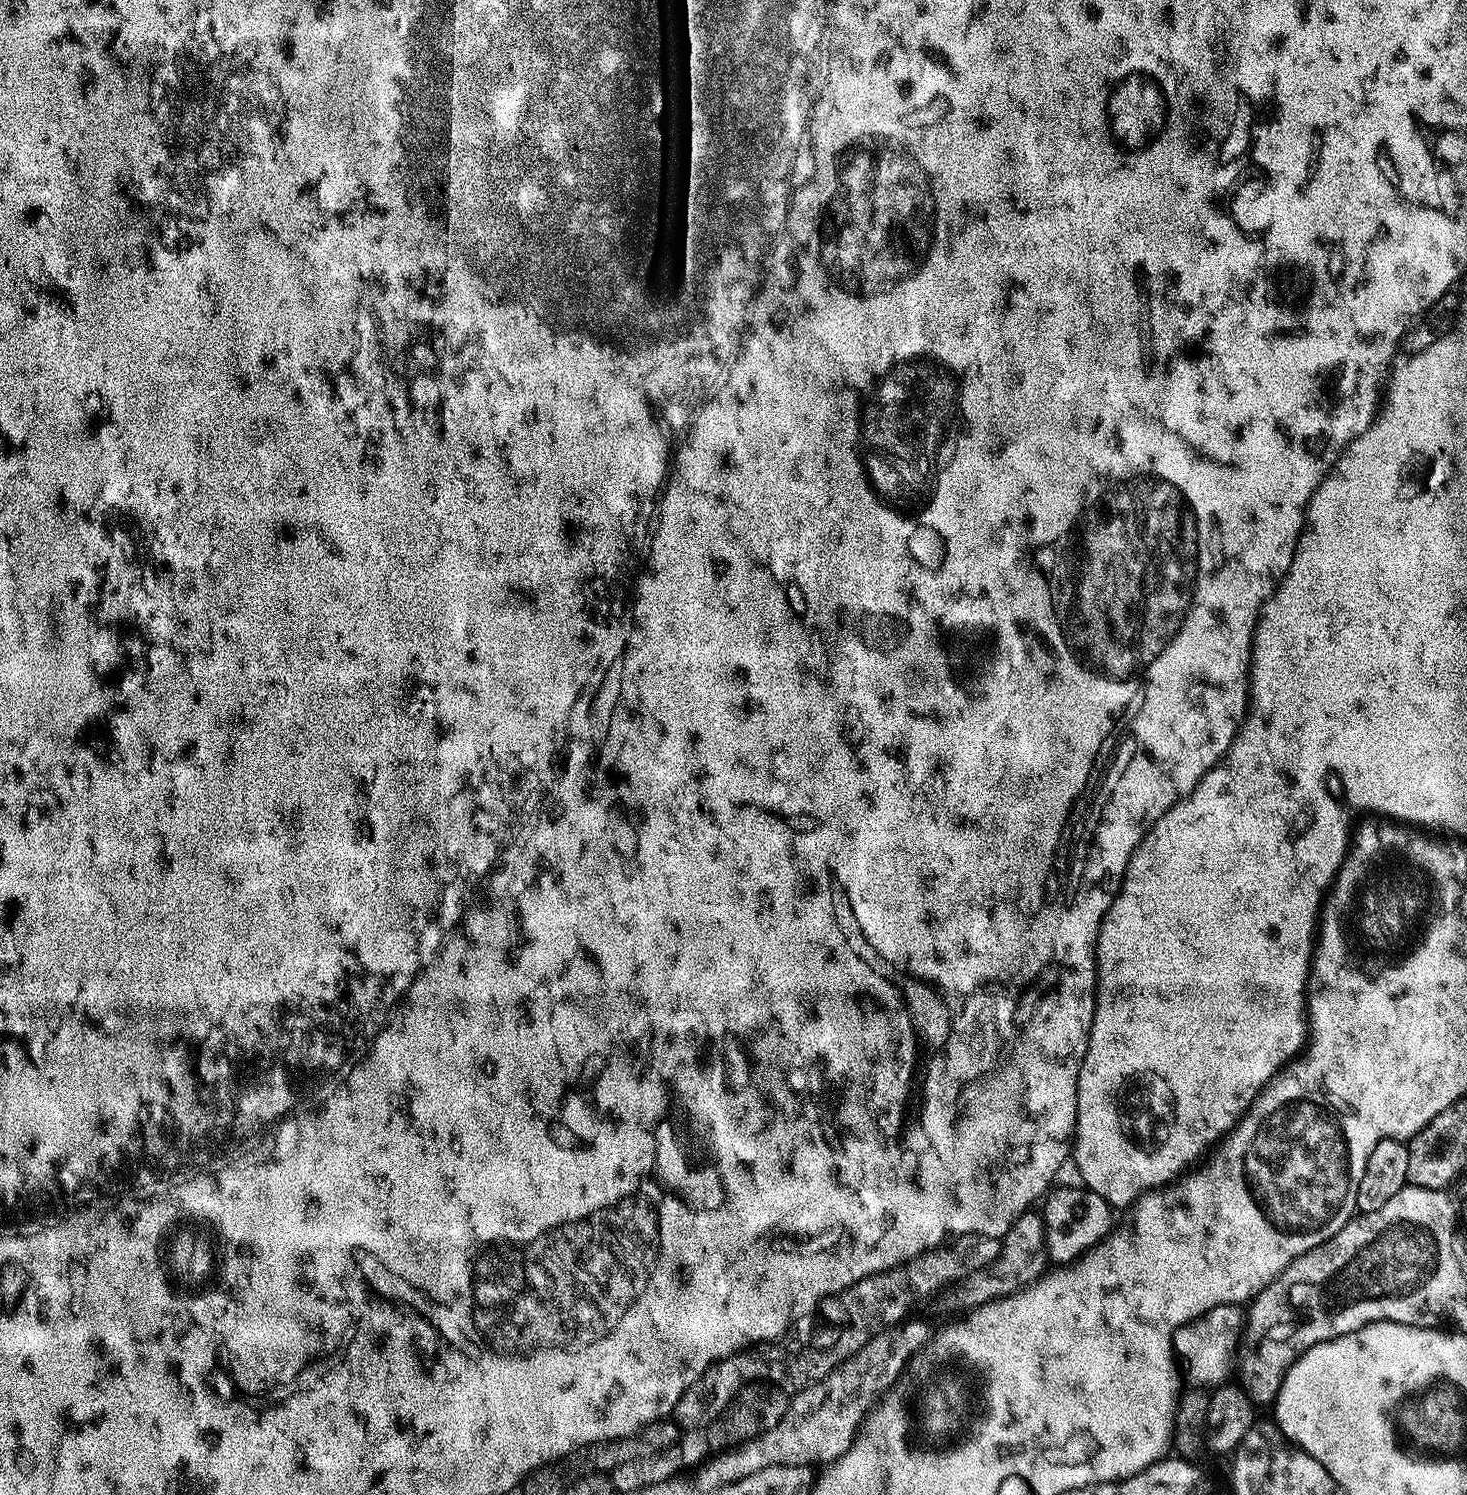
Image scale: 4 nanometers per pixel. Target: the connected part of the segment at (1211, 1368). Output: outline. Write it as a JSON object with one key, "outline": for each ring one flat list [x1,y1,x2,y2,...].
{"outline":[[1234,1304,1214,1306,1206,1315,1186,1322,1172,1336,1172,1350,1182,1365,1185,1377,1193,1380,1193,1385,1220,1386,1225,1383,1228,1371,1233,1371,1234,1357,1238,1352,1238,1345,1242,1340,1242,1333,1246,1323,1246,1312,1243,1307]]}

